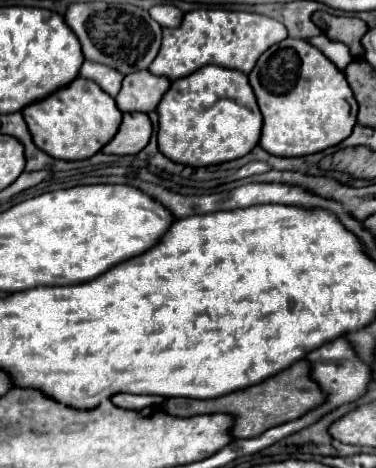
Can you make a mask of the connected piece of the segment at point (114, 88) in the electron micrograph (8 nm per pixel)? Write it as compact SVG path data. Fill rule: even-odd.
M84 61L80 67L80 77L88 77L96 81L112 97L116 97L116 93L120 91L122 79L124 79L124 75L120 75L116 69L108 65L100 65L96 61Z

